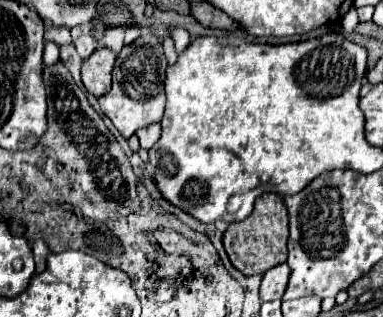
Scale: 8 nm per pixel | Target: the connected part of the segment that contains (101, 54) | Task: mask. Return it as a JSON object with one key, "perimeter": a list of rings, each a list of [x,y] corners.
{"perimeter":[[[99,49],[83,61],[81,79],[85,89],[97,99],[111,89],[111,71],[115,63],[115,53],[109,49]]]}

